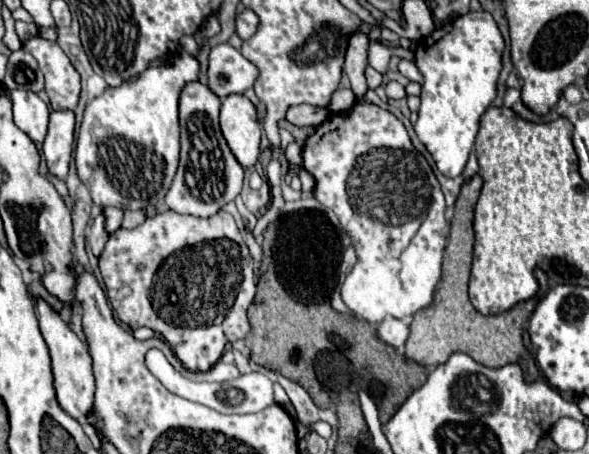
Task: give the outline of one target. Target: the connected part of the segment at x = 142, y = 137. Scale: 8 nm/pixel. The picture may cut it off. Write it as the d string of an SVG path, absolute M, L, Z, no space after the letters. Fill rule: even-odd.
M179 50L173 64L149 66L141 76L125 80L117 88L107 88L87 104L77 136L75 166L97 206L141 210L149 204L163 204L179 164L177 104L181 88L197 80L199 68L195 54Z

